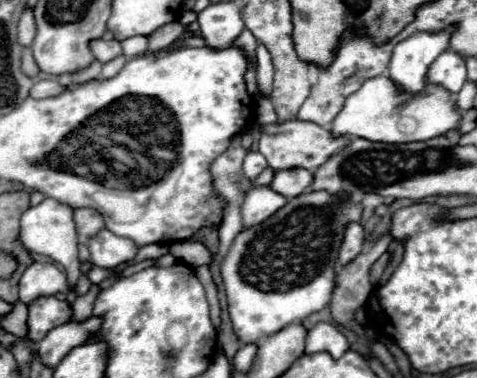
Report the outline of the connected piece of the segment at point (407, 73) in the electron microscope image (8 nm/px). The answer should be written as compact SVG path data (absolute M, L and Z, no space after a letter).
M453 27L441 33L417 33L401 41L389 61L389 79L409 95L425 91L425 73L429 65L449 47Z

